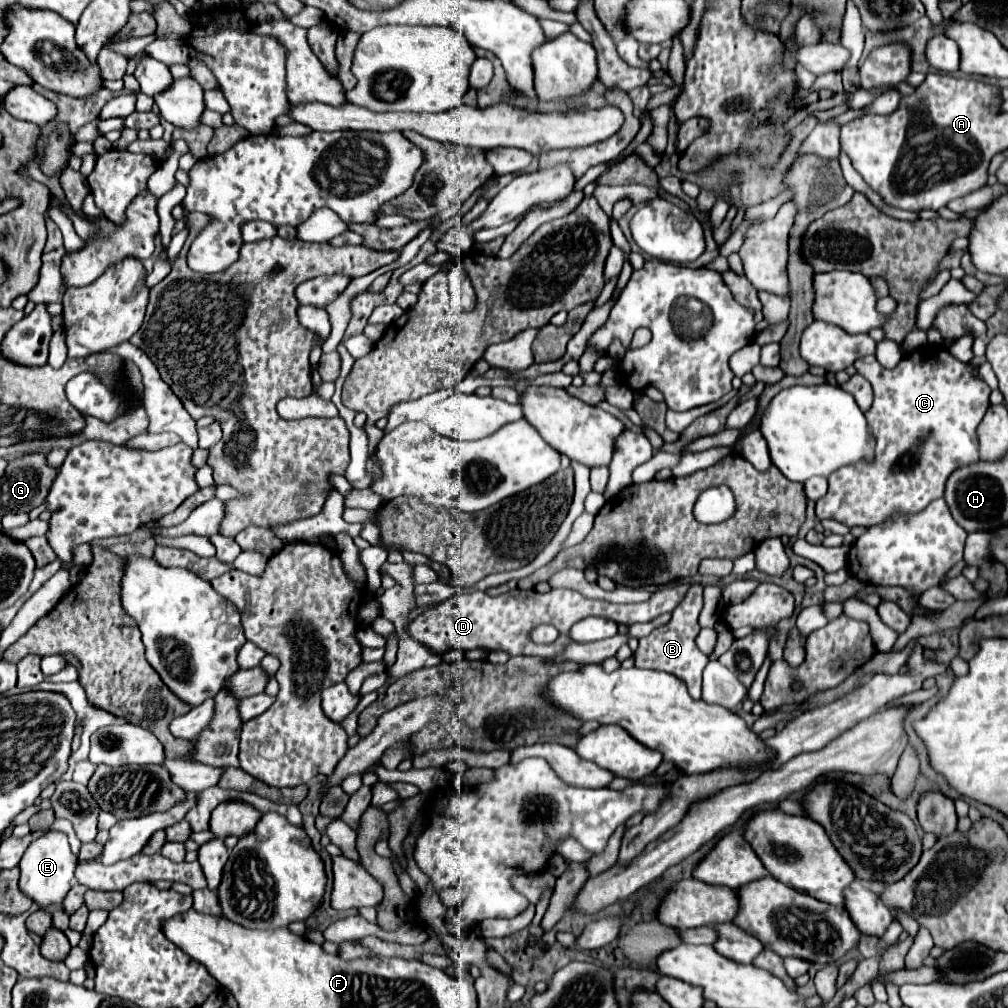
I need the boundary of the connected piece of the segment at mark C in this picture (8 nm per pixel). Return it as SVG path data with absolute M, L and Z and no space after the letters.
M927 344L909 352L899 362L899 368L883 368L875 356L865 356L855 362L855 368L873 386L873 406L865 412L867 424L877 440L875 460L871 464L849 464L835 470L829 478L829 492L817 504L819 520L831 518L847 526L875 526L901 514L919 514L927 504L943 498L945 484L951 472L979 462L977 428L989 408L991 388L977 376L969 364L955 360L943 346Z

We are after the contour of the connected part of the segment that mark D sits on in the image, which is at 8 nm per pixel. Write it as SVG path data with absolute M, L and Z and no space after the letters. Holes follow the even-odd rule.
M679 584L675 588L665 588L655 592L647 602L641 604L613 604L605 600L591 600L579 594L571 588L553 588L545 594L537 590L511 590L499 596L487 596L485 592L461 592L453 598L429 608L425 614L417 616L409 628L407 634L429 648L435 654L445 654L449 650L505 650L509 656L541 656L541 658L553 658L559 656L573 640L569 638L569 630L575 622L587 618L587 616L603 616L609 620L615 620L617 624L635 624L635 622L651 622L661 614L667 614L679 604L679 596L687 592L689 584ZM535 624L553 624L559 630L559 638L549 646L539 646L531 642L529 630Z

